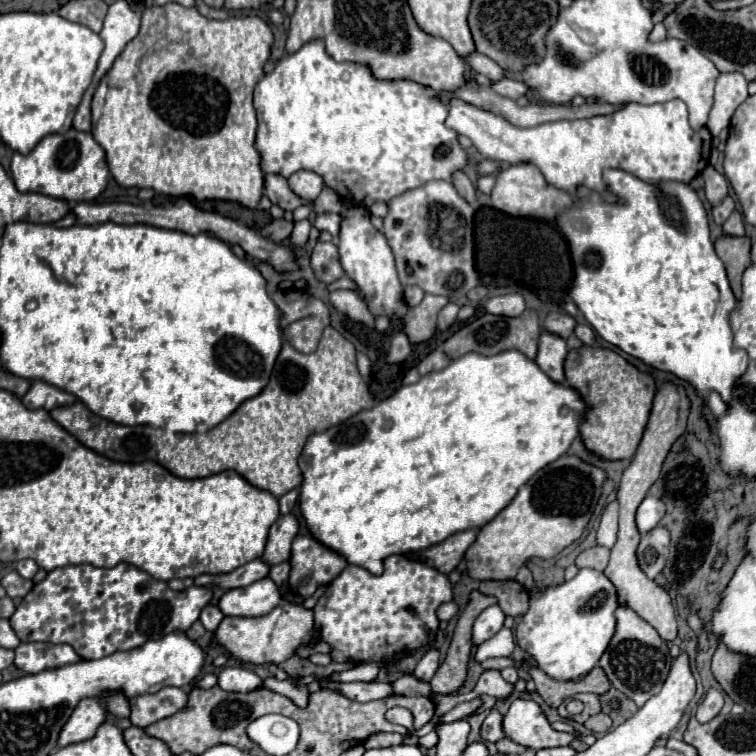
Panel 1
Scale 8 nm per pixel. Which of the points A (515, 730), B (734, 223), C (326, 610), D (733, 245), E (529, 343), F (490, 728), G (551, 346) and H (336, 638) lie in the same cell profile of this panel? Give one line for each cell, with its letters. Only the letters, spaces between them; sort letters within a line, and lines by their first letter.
A
B
C H
D
E
F
G

